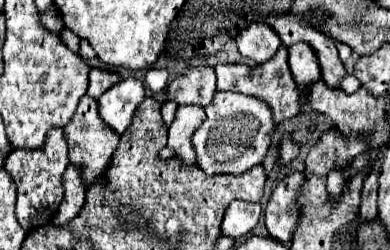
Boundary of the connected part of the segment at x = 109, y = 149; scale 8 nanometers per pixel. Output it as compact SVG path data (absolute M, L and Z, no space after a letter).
M84 95L80 99L80 105L76 113L72 115L72 121L64 127L64 139L68 143L68 157L70 163L76 165L82 173L82 183L86 189L92 187L92 183L104 183L104 171L108 171L108 161L112 161L112 153L118 145L118 135L108 129L108 125L98 117L98 103L96 99Z

